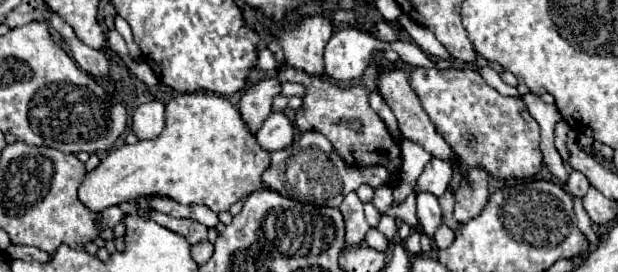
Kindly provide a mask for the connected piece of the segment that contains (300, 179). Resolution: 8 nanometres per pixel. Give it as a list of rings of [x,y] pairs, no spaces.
[[[304,132],[300,140],[296,140],[290,148],[274,152],[270,168],[262,174],[262,180],[266,188],[272,188],[292,200],[308,202],[314,206],[334,206],[334,208],[340,206],[342,198],[350,190],[356,190],[362,184],[368,184],[374,190],[388,186],[388,184],[390,186],[396,184],[392,174],[384,166],[346,168],[344,160],[340,158],[340,154],[336,154],[330,140],[320,132]]]

